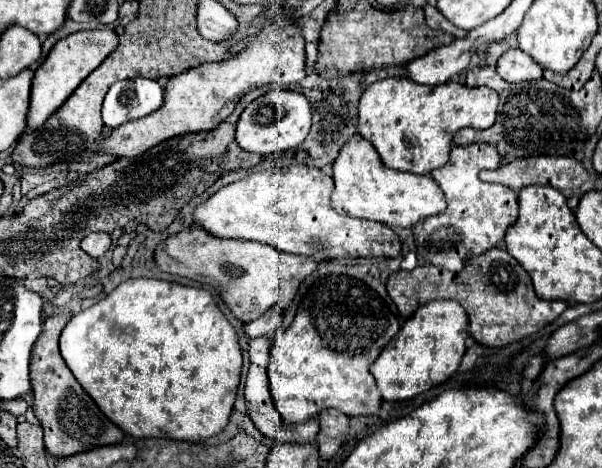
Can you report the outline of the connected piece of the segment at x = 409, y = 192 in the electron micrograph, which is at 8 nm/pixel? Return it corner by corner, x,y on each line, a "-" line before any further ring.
359,134
341,146
333,162
333,180
335,188
331,194
331,206
341,216
375,220
389,228
411,228
419,220
445,210
443,192
429,174
419,176
387,168
375,146

